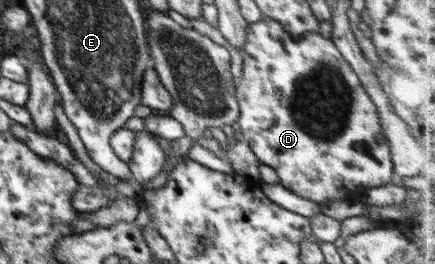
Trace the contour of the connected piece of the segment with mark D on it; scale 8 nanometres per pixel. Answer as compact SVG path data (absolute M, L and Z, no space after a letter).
M264 17L263 20L248 25L247 39L243 46L243 52L243 74L242 78L236 81L237 101L240 111L237 122L240 125L243 138L246 139L248 146L250 146L251 152L261 163L271 166L276 171L283 187L302 198L310 199L317 203L330 202L331 200L342 203L344 200L352 199L358 188L380 187L394 180L390 146L379 119L377 106L365 91L365 88L361 85L361 80L357 77L350 64L348 64L348 61L341 55L341 52L331 38L323 37L321 33L316 32L292 35L285 29L285 26L268 17Z

